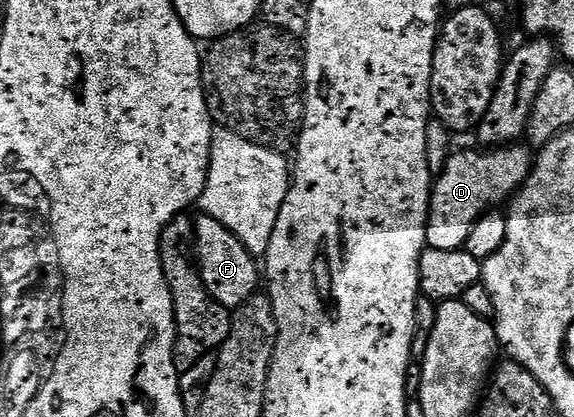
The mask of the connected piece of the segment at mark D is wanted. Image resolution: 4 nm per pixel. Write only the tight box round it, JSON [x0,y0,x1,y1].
[427,146,530,250]

